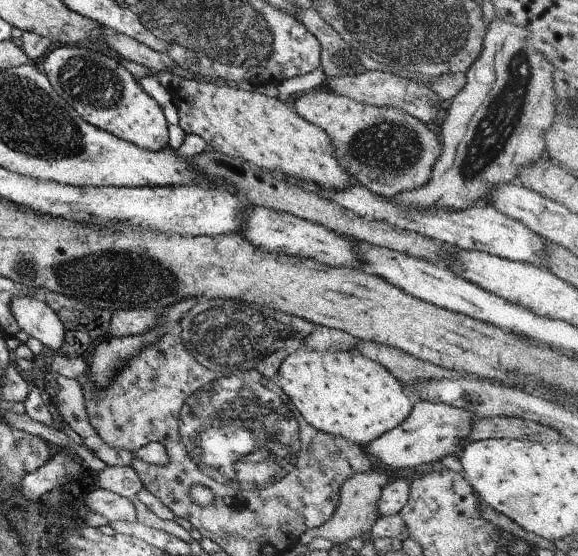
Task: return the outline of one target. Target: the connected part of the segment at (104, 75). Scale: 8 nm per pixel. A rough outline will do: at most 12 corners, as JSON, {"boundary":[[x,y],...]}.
{"boundary":[[55,46],[42,71],[86,123],[160,151],[167,123],[104,52]]}

